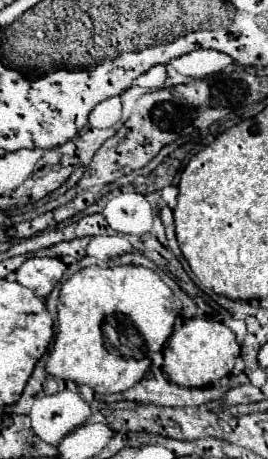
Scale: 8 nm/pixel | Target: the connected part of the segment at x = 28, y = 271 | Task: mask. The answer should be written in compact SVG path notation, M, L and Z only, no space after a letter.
M30 257L22 263L22 267L16 271L16 281L30 291L34 291L38 297L46 297L52 287L60 281L62 273L66 269L66 263L60 257Z

